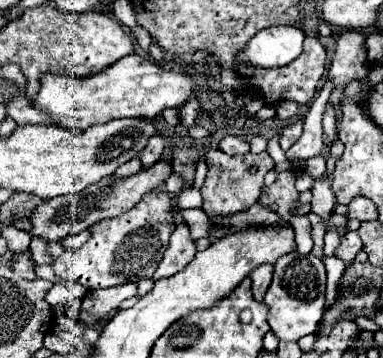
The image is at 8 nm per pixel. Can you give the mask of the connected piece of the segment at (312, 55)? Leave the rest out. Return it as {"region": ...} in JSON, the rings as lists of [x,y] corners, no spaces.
{"region":[[[305,38],[305,46],[299,58],[289,62],[287,66],[281,66],[277,70],[249,70],[249,68],[239,68],[239,74],[245,78],[247,86],[259,86],[261,88],[261,98],[265,104],[277,104],[281,100],[295,100],[299,104],[307,104],[313,100],[319,80],[323,78],[325,72],[325,48],[317,38]]]}

